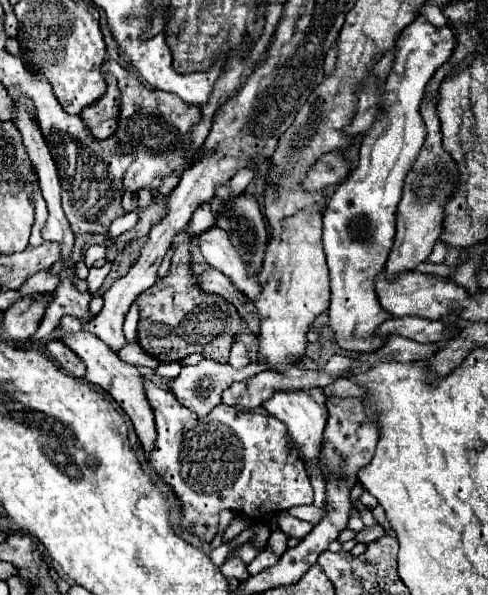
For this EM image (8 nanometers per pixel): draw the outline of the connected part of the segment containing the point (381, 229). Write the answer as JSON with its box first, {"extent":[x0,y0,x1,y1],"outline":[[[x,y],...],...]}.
{"extent":[324,17,454,351],"outline":[[[416,17],[398,37],[398,53],[394,67],[386,79],[386,93],[384,93],[384,111],[366,139],[362,139],[360,147],[360,165],[348,175],[346,181],[338,185],[334,195],[330,197],[326,211],[324,211],[324,253],[330,269],[330,287],[332,287],[332,301],[330,301],[330,327],[338,335],[338,345],[346,351],[374,351],[384,343],[384,337],[374,337],[376,327],[386,321],[386,311],[382,311],[378,297],[374,293],[374,275],[378,275],[388,259],[388,251],[394,241],[394,215],[396,205],[402,195],[402,183],[410,165],[420,153],[420,147],[426,137],[426,127],[420,117],[420,101],[424,98],[425,89],[434,75],[434,71],[452,55],[454,47],[454,33],[450,27],[436,29],[426,23],[422,17]]]}

